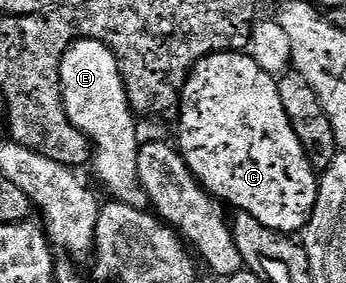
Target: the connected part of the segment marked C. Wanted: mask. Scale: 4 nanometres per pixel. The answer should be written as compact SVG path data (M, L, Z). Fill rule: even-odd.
M224 52L221 54L205 55L202 59L195 63L186 75L185 81L181 86L181 97L179 102L179 150L183 153L183 158L187 161L186 169L190 171L194 179L207 192L216 199L228 202L231 206L236 206L236 211L253 216L253 220L257 220L265 228L275 230L279 234L288 236L294 235L296 232L302 231L307 225L308 218L311 217L311 207L315 205L315 196L319 193L319 183L317 174L314 174L310 165L295 166L295 158L304 157L304 149L295 137L295 133L291 128L286 114L283 111L282 102L279 99L279 87L276 79L271 74L265 72L256 64L254 59L247 52L235 54L236 52Z

